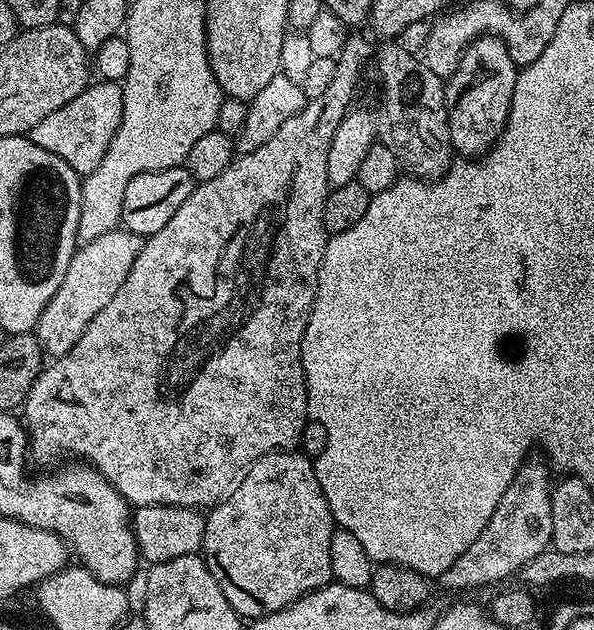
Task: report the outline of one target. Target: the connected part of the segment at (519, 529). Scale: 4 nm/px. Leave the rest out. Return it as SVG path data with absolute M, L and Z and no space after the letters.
M527 460L519 467L512 483L508 483L508 491L500 495L500 503L496 503L496 511L492 511L492 519L488 519L484 531L480 531L478 538L458 556L452 567L442 572L440 584L444 588L477 591L483 587L494 587L497 581L513 573L514 576L521 574L530 562L526 558L526 523L552 523L552 469L545 460L534 460Z

